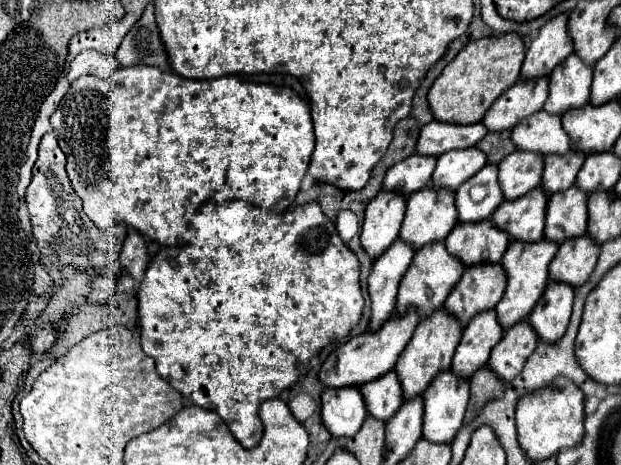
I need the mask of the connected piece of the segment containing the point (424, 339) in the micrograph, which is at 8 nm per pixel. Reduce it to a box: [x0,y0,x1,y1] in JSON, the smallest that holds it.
[395,310,463,400]

